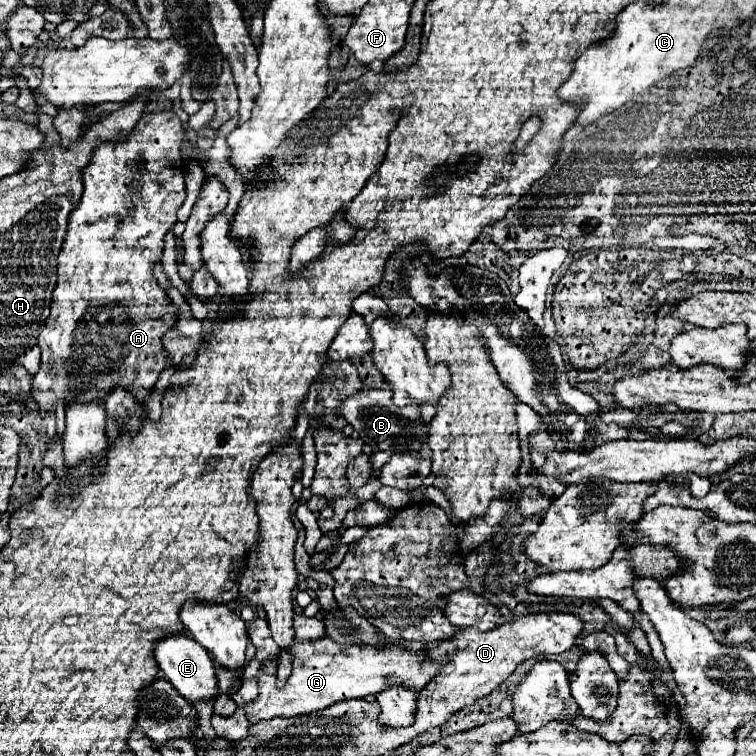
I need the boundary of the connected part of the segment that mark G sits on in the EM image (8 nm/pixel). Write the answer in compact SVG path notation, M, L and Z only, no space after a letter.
M260 617L250 621L248 635L252 635L256 659L260 661L260 671L256 677L258 695L254 701L244 705L246 719L250 723L320 711L342 699L362 699L368 693L374 695L386 685L406 685L412 689L422 689L434 677L434 673L438 673L438 663L424 663L422 651L408 651L402 645L382 649L368 645L340 645L336 641L330 641L330 637L320 637L316 641L294 641L290 645L292 675L288 677L286 685L278 689L276 675L264 673L266 661L280 659L280 647L276 647L270 635L268 621Z

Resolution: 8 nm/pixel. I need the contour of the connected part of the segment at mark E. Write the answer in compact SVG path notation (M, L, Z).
M186 631L172 633L172 635L166 635L166 637L158 639L154 643L154 659L156 659L162 675L190 703L210 699L210 697L218 695L218 685L216 685L218 679L216 679L216 673L214 673L214 661L210 657L210 653L202 645L198 645L198 641L194 641Z

